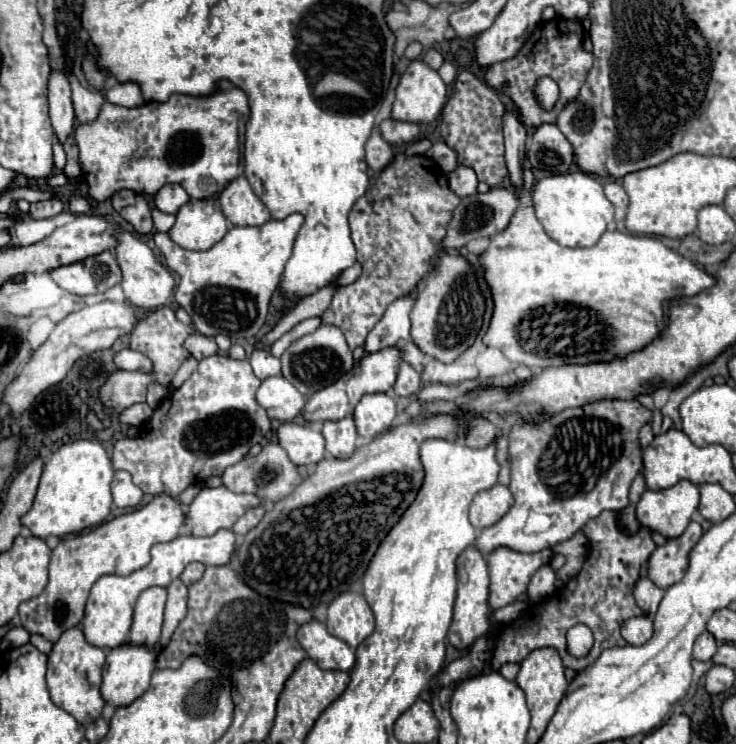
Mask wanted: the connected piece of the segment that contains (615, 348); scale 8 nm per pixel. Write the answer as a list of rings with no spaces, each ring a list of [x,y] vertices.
[[[524,158],[524,186],[518,208],[506,230],[490,238],[488,248],[480,254],[484,280],[492,292],[494,312],[490,328],[484,336],[486,346],[500,348],[502,354],[516,364],[528,368],[548,368],[562,364],[588,364],[626,356],[650,344],[662,330],[662,304],[674,296],[694,296],[714,286],[714,276],[698,268],[692,260],[666,248],[652,236],[634,236],[624,232],[604,232],[600,242],[590,248],[564,248],[544,232],[534,216],[532,190],[534,174]]]

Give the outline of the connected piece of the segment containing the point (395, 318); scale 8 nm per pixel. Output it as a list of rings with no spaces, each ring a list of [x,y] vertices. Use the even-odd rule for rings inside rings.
[[[404,294],[388,306],[384,312],[384,318],[374,326],[374,330],[368,334],[364,350],[366,352],[378,352],[388,346],[400,348],[406,340],[410,340],[410,310],[414,306],[412,294]]]

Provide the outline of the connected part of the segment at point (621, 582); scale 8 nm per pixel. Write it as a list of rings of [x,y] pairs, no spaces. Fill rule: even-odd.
[[[604,510],[598,518],[584,526],[582,532],[588,538],[590,554],[582,570],[574,578],[570,578],[560,590],[556,590],[552,598],[528,608],[518,620],[514,620],[496,636],[492,670],[500,670],[500,666],[506,662],[522,662],[532,650],[550,646],[558,650],[566,668],[580,672],[592,662],[596,662],[604,648],[626,646],[624,638],[620,636],[620,624],[628,618],[642,614],[642,610],[634,602],[632,590],[642,564],[656,550],[656,544],[652,542],[648,528],[640,528],[638,534],[628,536],[622,530],[618,530],[618,526],[612,522],[612,516],[612,510]],[[576,624],[586,624],[594,634],[594,646],[582,658],[574,658],[566,650],[566,632]]]

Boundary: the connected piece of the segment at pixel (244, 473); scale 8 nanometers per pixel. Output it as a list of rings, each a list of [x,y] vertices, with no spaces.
[[[270,442],[262,448],[262,452],[254,458],[244,458],[240,460],[238,464],[230,466],[224,476],[222,476],[222,482],[228,490],[232,492],[246,492],[246,494],[256,494],[258,498],[264,498],[264,502],[278,502],[280,498],[288,496],[300,482],[300,474],[298,474],[298,468],[296,464],[290,462],[290,458],[286,456],[286,452],[282,450],[282,446],[278,442]]]

